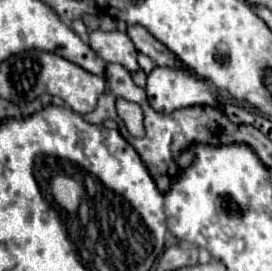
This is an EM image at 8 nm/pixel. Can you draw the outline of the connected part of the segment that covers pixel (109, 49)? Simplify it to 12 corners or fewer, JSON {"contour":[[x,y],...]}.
{"contour":[[89,32],[89,46],[103,62],[139,72],[127,34]]}

